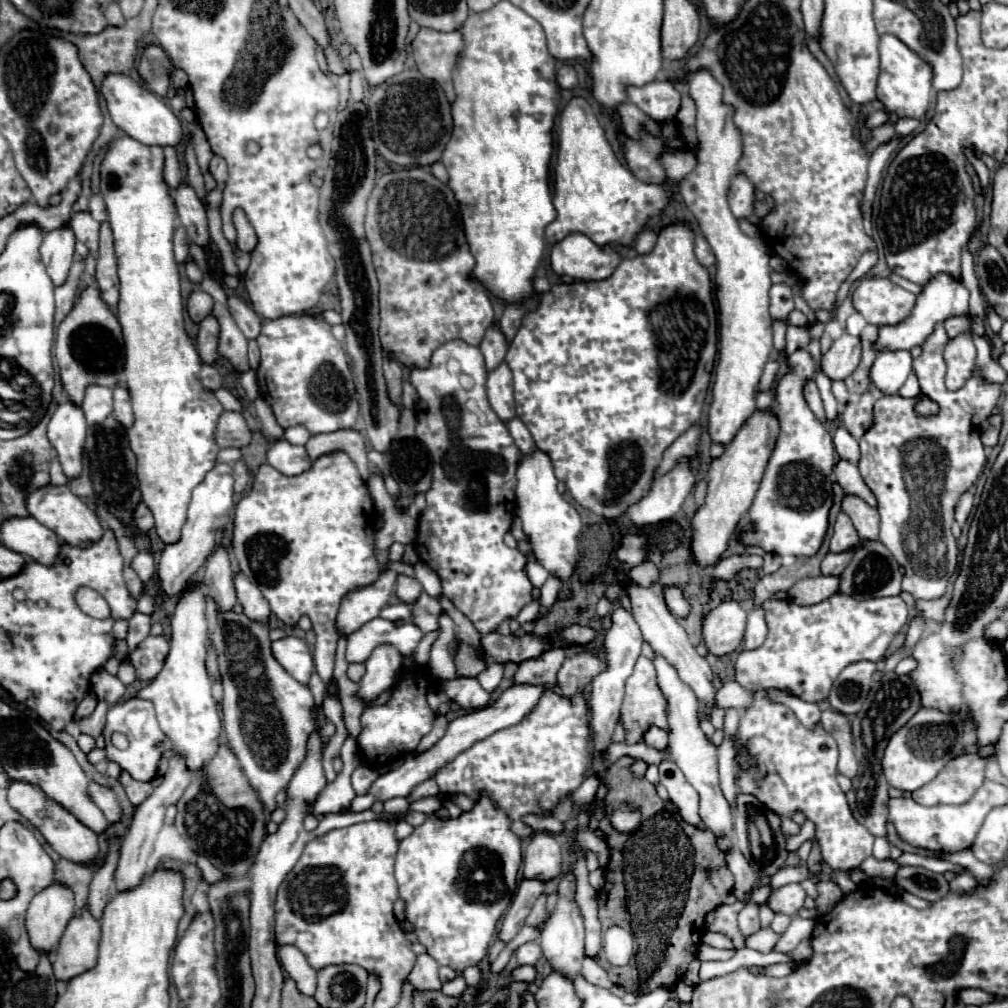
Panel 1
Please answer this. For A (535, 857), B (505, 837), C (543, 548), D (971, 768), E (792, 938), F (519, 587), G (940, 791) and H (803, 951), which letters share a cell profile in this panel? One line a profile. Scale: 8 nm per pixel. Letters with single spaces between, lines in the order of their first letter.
A
B
C
D G
E
F
H

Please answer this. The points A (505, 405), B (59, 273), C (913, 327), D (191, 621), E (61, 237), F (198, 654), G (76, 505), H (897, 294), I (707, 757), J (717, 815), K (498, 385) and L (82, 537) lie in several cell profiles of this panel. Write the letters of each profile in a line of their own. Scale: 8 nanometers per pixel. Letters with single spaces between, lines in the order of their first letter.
A K
B E
C
D F
G L
H
I J

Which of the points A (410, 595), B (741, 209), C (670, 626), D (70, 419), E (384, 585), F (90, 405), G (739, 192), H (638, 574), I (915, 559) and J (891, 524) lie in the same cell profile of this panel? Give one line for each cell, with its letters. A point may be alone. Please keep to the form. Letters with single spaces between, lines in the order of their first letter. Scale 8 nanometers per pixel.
A
B G
C
D
E
F
H
I J

